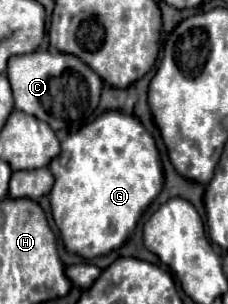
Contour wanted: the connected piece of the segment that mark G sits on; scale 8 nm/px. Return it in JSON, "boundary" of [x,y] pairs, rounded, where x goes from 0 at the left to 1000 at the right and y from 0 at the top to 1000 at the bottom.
{"boundary":[[[461,365],[408,405],[294,451],[268,470],[268,510],[215,536],[215,556],[241,582],[215,661],[268,793],[303,832],[329,832],[364,852],[417,852],[522,819],[592,753],[627,694],[715,615],[715,563],[671,451],[636,431],[601,385],[531,365]]]}

